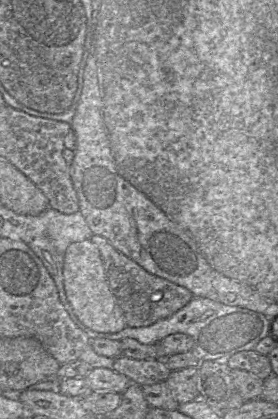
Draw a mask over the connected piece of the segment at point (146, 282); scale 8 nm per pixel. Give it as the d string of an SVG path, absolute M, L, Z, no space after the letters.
M94 234L90 240L99 249L109 288L123 311L128 327L150 326L160 319L172 316L196 297L189 290L147 272L117 251L105 238Z

